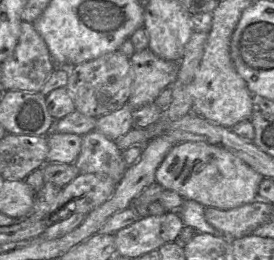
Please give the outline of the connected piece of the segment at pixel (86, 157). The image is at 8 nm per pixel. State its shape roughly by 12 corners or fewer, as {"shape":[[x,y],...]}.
{"shape":[[96,130],[81,137],[79,173],[120,182],[129,166],[115,141]]}

